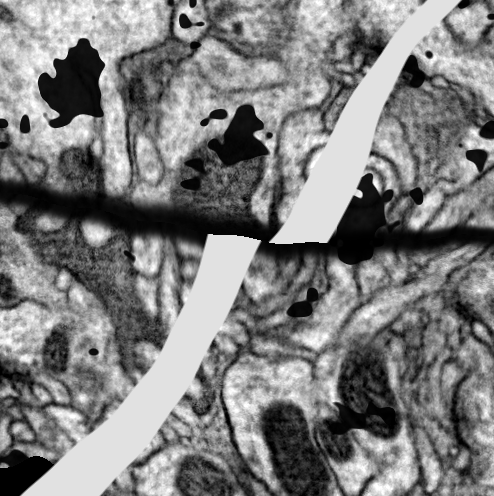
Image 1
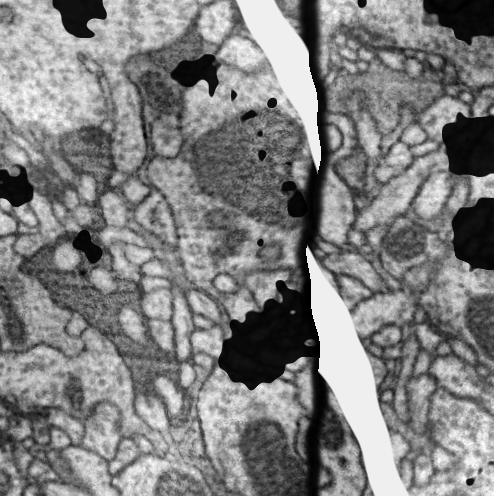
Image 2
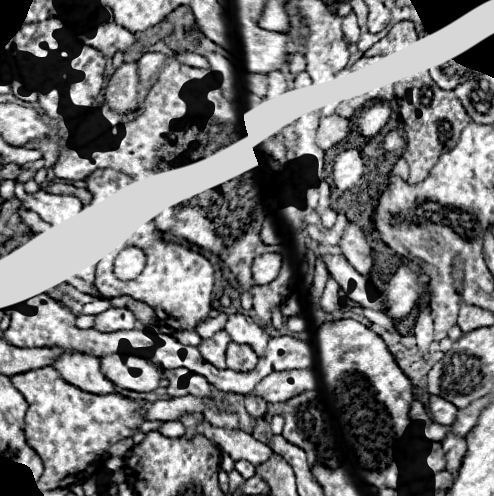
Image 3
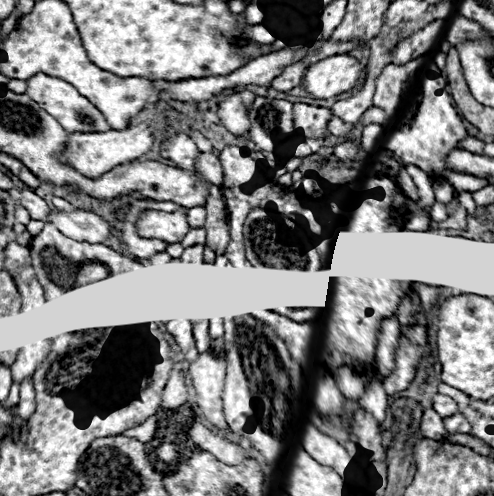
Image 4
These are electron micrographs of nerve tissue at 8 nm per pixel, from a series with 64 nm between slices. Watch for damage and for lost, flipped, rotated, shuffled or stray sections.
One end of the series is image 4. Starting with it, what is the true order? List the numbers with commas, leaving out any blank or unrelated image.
4, 3, 1, 2

